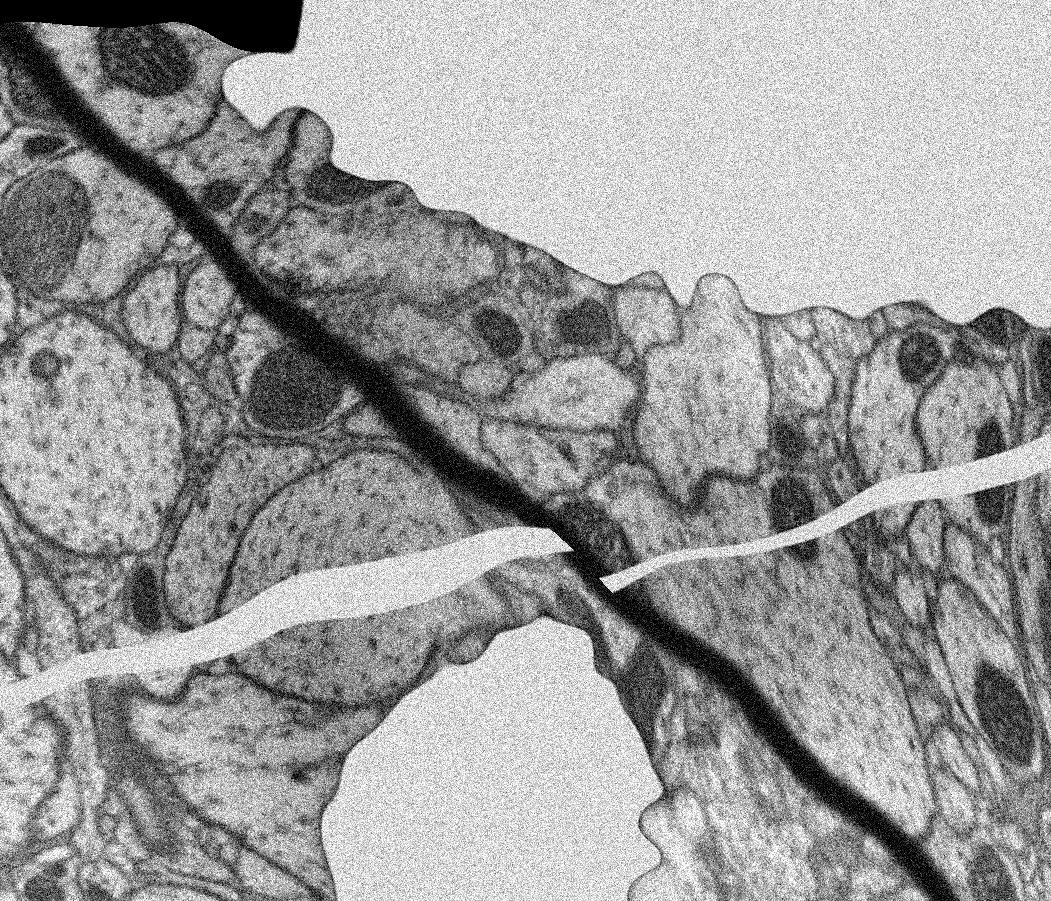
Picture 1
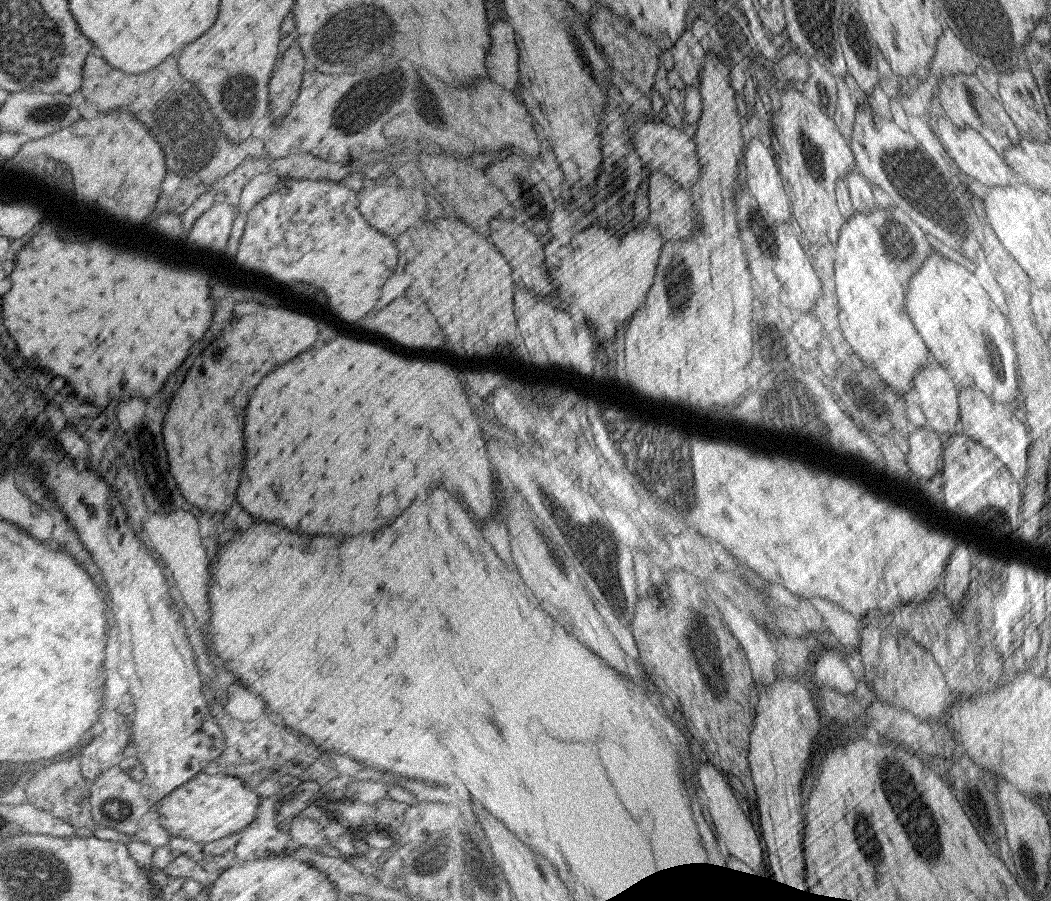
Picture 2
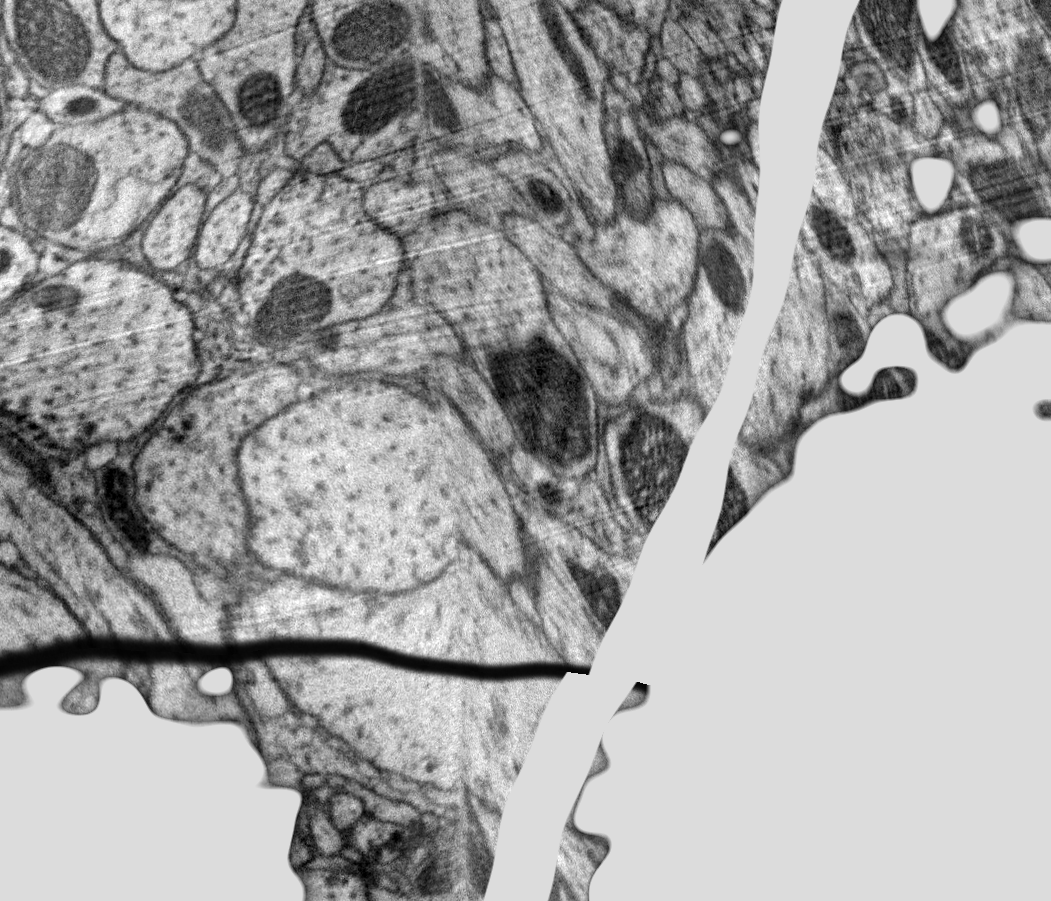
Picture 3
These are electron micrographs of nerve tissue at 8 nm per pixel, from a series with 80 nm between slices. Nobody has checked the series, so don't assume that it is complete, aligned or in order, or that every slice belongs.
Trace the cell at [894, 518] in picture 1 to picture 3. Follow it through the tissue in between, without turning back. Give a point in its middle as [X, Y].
[948, 250]

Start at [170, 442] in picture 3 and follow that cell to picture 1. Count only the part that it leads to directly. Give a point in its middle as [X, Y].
[196, 571]

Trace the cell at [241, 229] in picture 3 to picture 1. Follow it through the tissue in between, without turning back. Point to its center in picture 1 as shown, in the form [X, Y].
[211, 283]

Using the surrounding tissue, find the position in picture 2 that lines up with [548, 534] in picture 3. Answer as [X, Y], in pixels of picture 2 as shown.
[524, 471]

